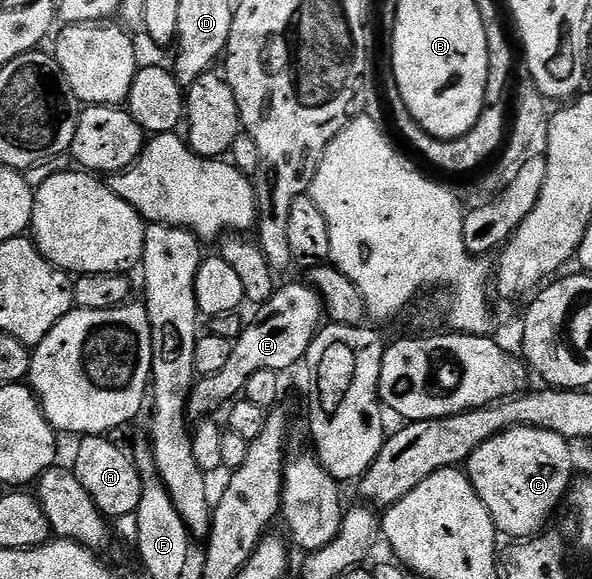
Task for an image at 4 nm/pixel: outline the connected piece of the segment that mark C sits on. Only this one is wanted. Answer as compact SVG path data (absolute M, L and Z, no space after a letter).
M510 427L495 435L469 456L465 474L477 497L489 509L500 536L526 541L542 532L555 505L568 494L571 479L572 444L557 433L536 427Z

